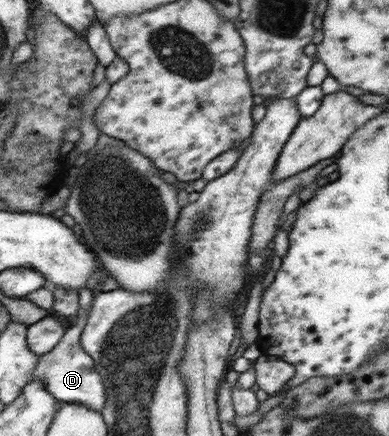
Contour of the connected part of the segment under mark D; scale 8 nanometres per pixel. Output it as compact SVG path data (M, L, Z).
M84 287L78 292L80 308L74 322L67 325L66 332L49 353L43 354L37 360L32 371L32 379L42 381L46 390L57 400L63 403L88 405L88 408L102 412L106 395L101 375L94 370L93 358L82 348L80 335L86 326L87 313L93 299L93 292Z

